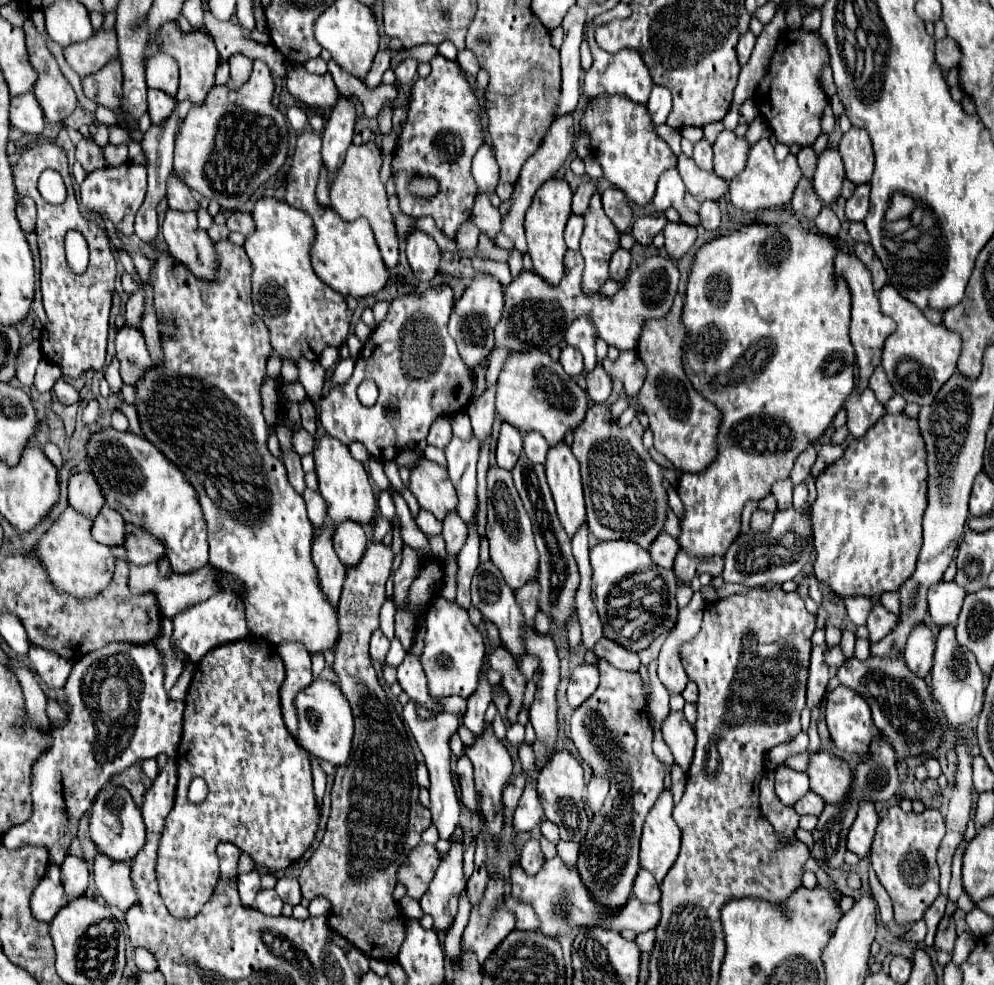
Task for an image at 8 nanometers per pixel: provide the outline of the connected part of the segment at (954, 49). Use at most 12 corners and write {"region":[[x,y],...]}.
{"region":[[952,38],[936,42],[936,62],[944,72],[958,66],[960,48]]}

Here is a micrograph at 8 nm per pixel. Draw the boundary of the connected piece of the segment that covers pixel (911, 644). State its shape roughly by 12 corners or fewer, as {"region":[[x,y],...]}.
{"region":[[926,624],[912,628],[906,666],[926,678],[932,670],[936,638]]}

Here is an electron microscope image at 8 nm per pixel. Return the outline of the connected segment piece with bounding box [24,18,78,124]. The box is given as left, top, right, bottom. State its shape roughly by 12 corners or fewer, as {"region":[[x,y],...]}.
{"region":[[24,22],[26,46],[38,70],[34,94],[46,122],[76,108],[76,94],[48,50],[46,36]]}

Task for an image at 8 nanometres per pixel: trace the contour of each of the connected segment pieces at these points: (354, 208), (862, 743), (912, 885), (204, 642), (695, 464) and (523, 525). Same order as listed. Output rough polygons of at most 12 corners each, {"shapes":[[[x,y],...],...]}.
{"shapes":[[[374,142],[348,148],[332,208],[370,222],[386,266],[400,244]],[[848,686],[826,696],[838,750],[866,756],[878,736],[870,706]],[[938,808],[880,818],[870,860],[898,924],[938,898]],[[220,591],[176,614],[172,644],[198,662],[244,640],[240,596]],[[680,294],[648,320],[638,406],[680,472],[716,458],[722,412],[682,366]],[[488,470],[490,560],[516,592],[538,578],[512,474]]]}

